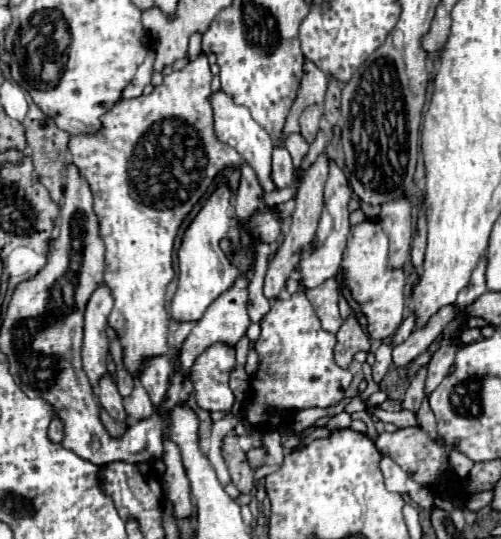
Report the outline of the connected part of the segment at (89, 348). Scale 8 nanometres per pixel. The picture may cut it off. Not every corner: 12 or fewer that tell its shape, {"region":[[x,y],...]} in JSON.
{"region":[[107,286],[85,312],[83,370],[93,388],[107,374]]}

